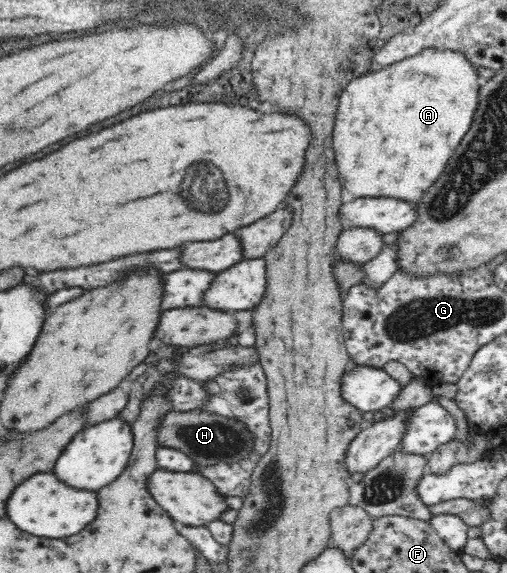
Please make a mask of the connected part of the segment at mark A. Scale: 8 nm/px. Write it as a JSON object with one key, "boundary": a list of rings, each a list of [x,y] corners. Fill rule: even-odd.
{"boundary":[[[427,49],[417,55],[417,57],[407,58],[405,61],[398,61],[388,66],[380,66],[373,73],[359,77],[351,81],[341,92],[341,99],[337,109],[337,119],[335,119],[335,131],[333,131],[333,147],[335,147],[335,159],[337,159],[337,167],[339,167],[339,180],[346,198],[395,198],[400,201],[407,201],[408,204],[419,203],[423,197],[424,191],[428,190],[439,179],[439,175],[443,173],[445,165],[455,151],[455,147],[470,131],[473,123],[474,113],[479,102],[479,87],[481,81],[476,75],[475,65],[463,58],[463,54],[459,52],[451,52],[451,50],[435,51],[435,49]]]}

